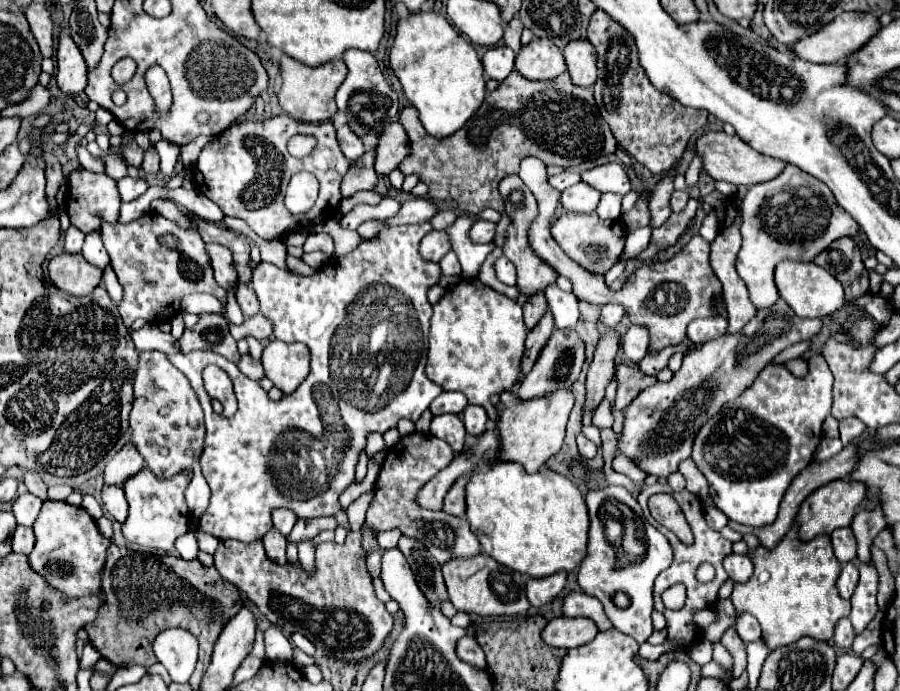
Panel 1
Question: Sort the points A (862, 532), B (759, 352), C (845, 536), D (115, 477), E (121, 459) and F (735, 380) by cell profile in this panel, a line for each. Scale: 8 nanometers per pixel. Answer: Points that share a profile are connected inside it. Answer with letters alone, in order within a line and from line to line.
A
B F
C
D E

